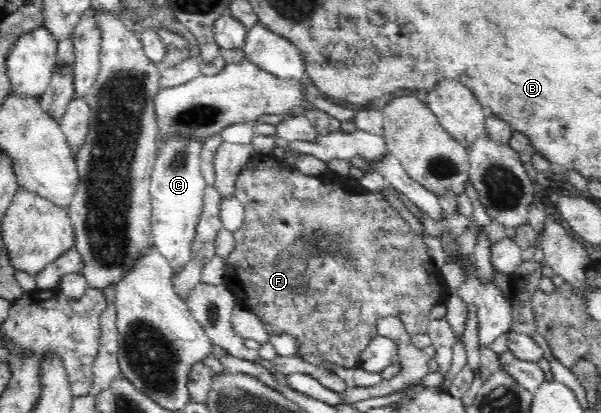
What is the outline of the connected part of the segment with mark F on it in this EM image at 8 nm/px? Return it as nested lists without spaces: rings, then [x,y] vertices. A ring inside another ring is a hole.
[[[254,152],[248,161],[242,165],[241,172],[236,180],[235,198],[240,201],[244,208],[244,223],[239,230],[233,231],[235,237],[235,250],[225,258],[225,284],[236,291],[238,301],[257,314],[261,319],[265,330],[269,334],[292,334],[299,340],[300,349],[297,355],[303,360],[321,365],[321,358],[332,360],[344,366],[353,368],[359,366],[361,352],[378,335],[378,320],[385,316],[396,316],[401,319],[409,334],[428,332],[430,325],[430,312],[437,303],[445,303],[448,298],[449,288],[441,275],[435,271],[432,258],[427,254],[427,246],[421,241],[421,237],[415,233],[408,222],[401,217],[397,209],[391,207],[384,198],[382,191],[367,194],[356,193],[346,189],[337,182],[327,182],[321,177],[302,173],[296,168],[283,167],[284,161],[274,155]]]

